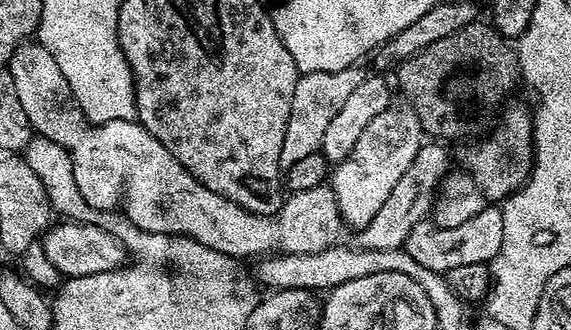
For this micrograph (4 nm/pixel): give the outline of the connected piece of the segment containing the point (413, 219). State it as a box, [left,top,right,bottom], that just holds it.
[360,142,451,250]

